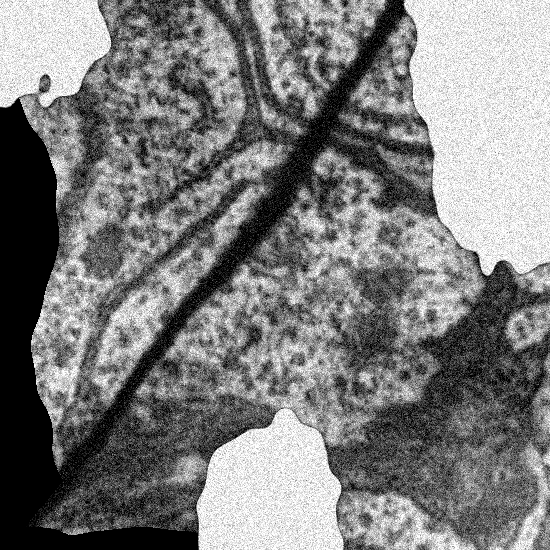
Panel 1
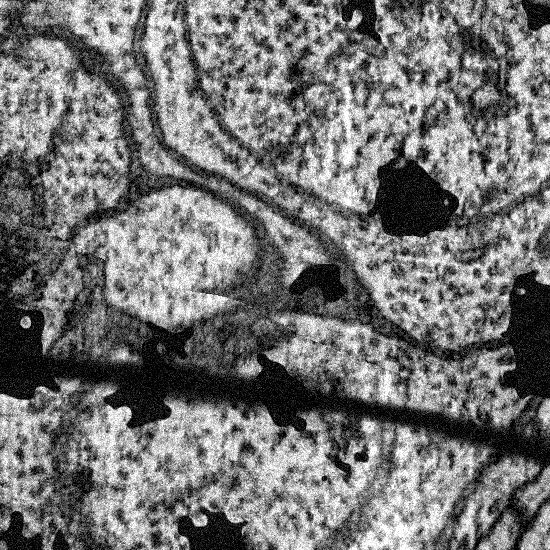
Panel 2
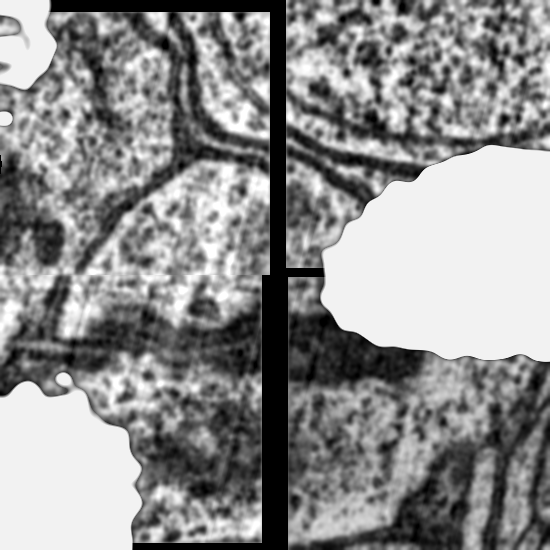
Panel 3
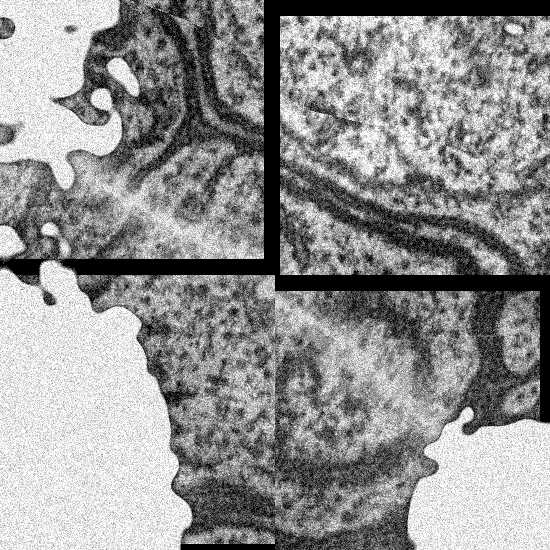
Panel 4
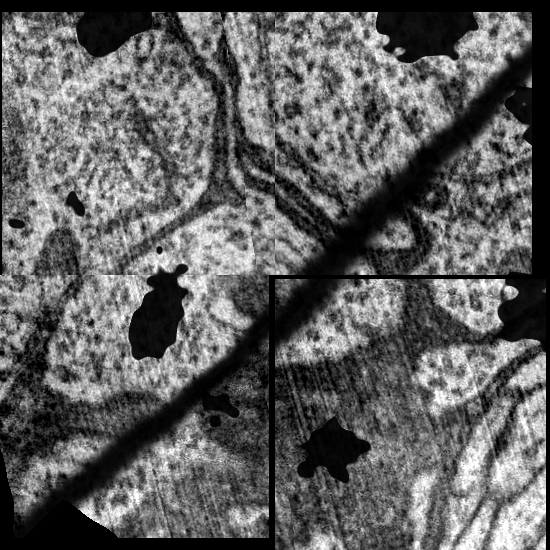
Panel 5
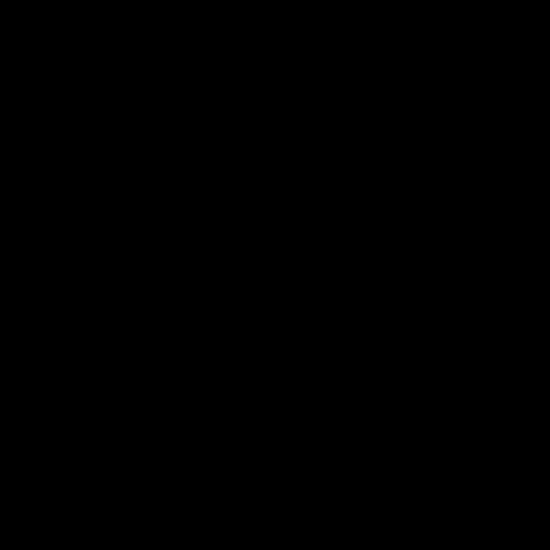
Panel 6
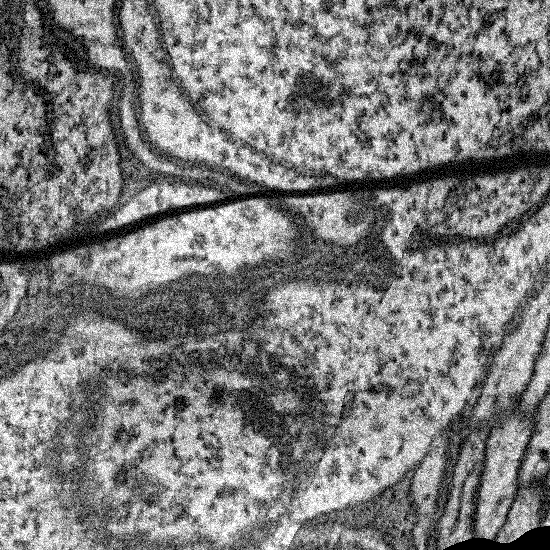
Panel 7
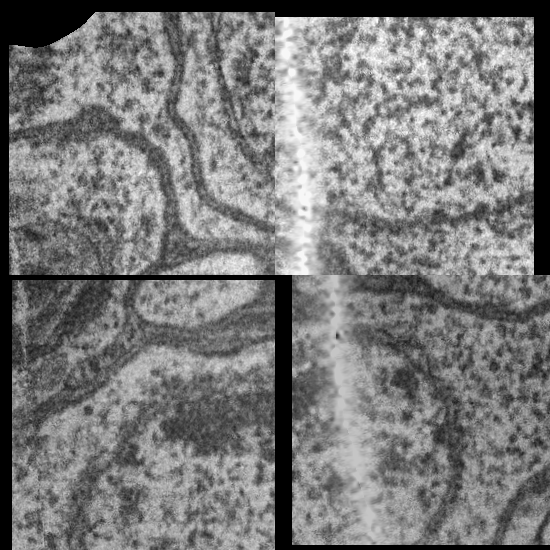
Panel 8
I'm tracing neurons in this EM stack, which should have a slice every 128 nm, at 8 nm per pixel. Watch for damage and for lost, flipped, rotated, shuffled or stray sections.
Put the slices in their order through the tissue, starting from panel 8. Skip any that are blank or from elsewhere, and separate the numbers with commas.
8, 2, 7, 3, 5, 1, 4

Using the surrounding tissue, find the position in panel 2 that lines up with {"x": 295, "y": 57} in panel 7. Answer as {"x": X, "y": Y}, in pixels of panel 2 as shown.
{"x": 324, "y": 71}

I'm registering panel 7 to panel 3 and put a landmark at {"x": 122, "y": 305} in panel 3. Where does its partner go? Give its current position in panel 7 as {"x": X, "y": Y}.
{"x": 88, "y": 318}

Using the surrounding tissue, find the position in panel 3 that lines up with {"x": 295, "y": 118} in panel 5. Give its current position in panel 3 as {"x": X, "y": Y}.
{"x": 294, "y": 59}

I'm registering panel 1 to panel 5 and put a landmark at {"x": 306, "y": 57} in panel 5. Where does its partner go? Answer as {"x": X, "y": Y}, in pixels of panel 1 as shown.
{"x": 334, "y": 11}

